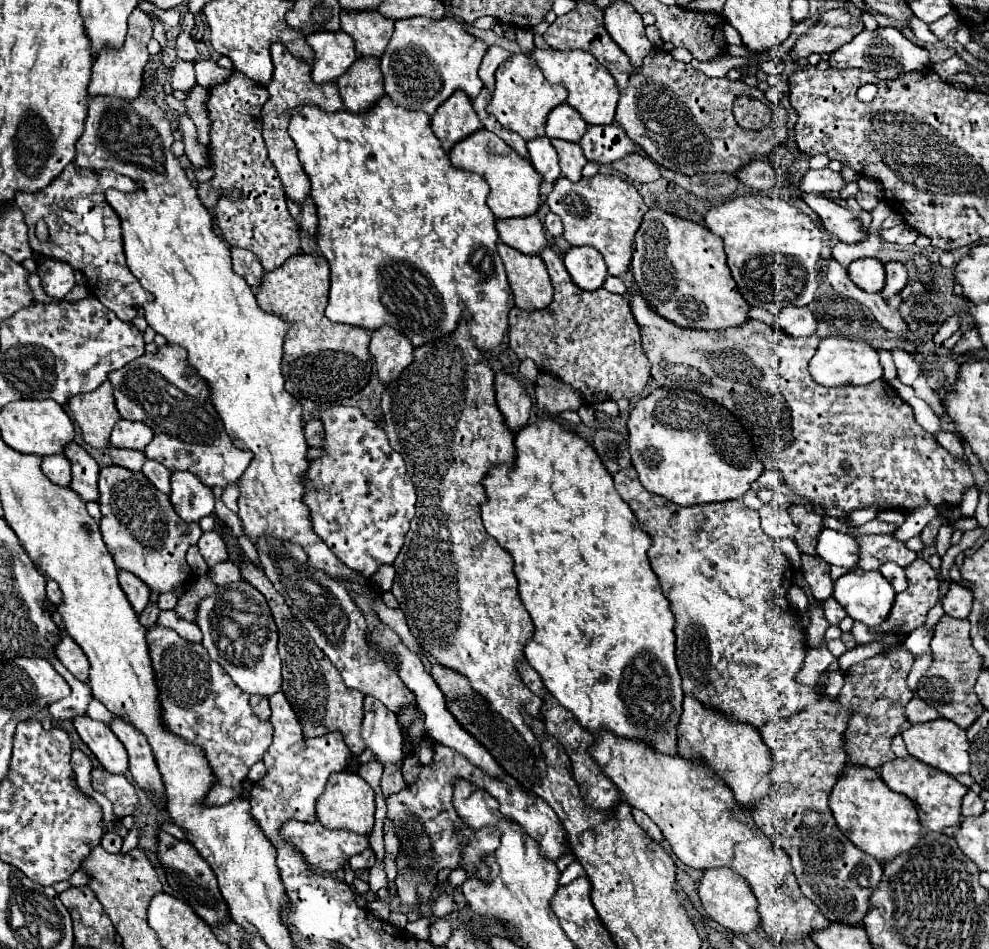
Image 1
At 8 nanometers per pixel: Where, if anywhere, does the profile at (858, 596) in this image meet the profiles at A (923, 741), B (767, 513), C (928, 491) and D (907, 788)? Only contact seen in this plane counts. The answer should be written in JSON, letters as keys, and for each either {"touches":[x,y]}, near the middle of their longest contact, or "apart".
{"A":"apart","B":"apart","C":"apart","D":"apart"}

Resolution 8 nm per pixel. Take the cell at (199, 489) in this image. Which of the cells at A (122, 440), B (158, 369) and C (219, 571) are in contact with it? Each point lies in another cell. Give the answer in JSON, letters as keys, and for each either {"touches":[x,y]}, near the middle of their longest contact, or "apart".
{"A":"apart","B":{"touches":[195,475]},"C":"apart"}

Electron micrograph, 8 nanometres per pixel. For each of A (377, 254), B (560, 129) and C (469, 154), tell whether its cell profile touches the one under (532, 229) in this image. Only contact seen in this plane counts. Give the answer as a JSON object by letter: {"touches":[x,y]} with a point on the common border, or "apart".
{"A":{"touches":[496,230]},"B":"apart","C":{"touches":[516,217]}}

